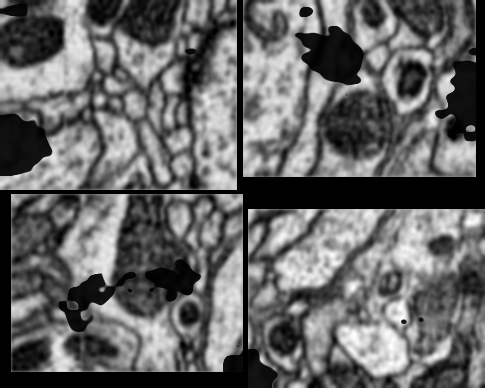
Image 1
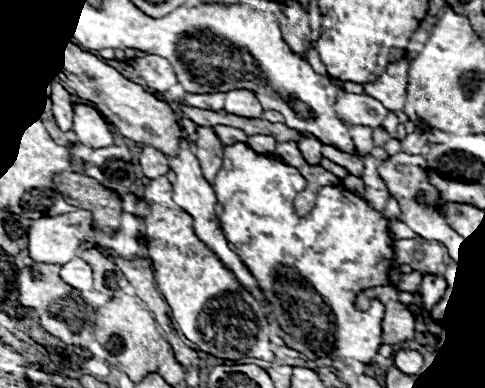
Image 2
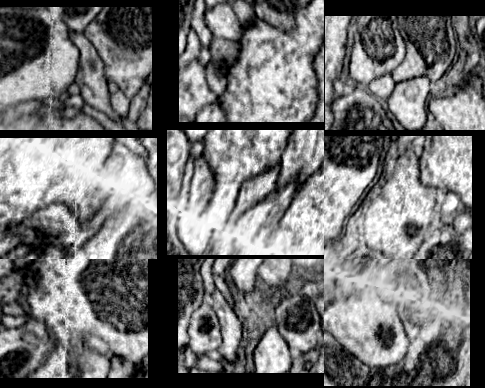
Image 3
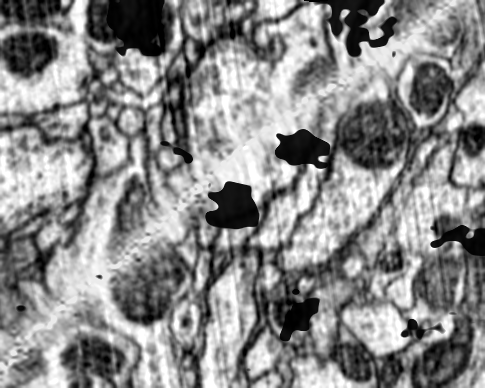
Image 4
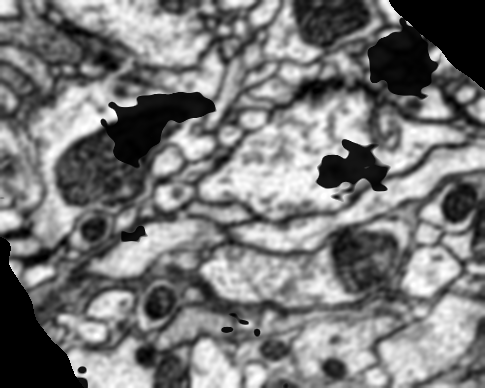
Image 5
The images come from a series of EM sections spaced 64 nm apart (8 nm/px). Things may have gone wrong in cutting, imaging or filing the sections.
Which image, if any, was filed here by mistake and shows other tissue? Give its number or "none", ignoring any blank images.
none

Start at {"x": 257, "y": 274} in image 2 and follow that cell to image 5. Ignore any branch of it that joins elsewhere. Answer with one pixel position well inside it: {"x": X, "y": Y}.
{"x": 316, "y": 155}

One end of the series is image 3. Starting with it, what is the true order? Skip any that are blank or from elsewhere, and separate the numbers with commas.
3, 5, 1, 4, 2

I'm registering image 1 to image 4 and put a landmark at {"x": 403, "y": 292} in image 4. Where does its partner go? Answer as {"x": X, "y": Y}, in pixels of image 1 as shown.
{"x": 399, "y": 314}

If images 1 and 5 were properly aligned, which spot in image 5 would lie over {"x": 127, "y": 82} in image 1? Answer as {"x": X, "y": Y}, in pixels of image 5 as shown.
{"x": 259, "y": 42}

